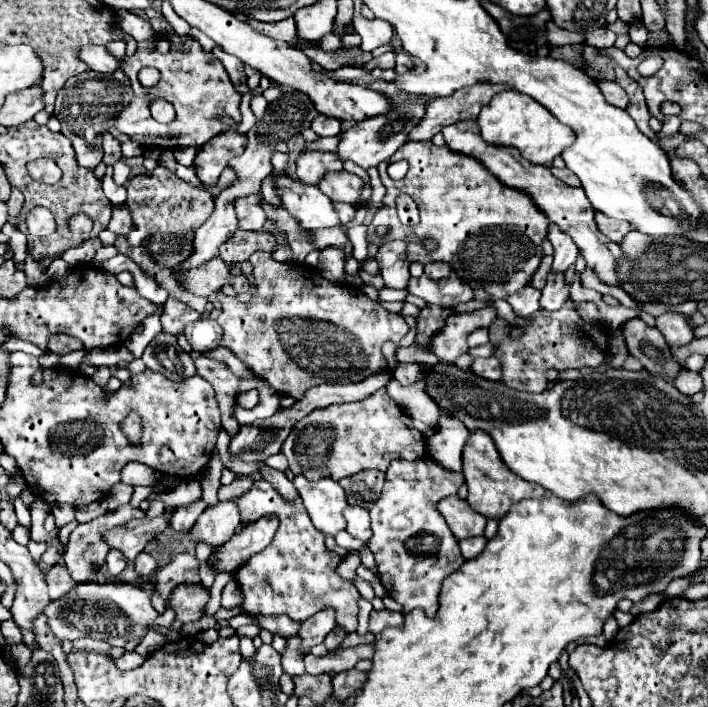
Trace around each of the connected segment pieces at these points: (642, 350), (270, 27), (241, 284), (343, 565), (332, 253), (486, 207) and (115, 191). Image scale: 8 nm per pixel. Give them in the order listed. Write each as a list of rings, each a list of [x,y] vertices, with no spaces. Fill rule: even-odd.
[[[628,319],[622,327],[630,355],[638,357],[650,373],[666,373],[674,377],[682,367],[672,359],[672,353],[656,327],[646,325],[642,319]]]
[[[250,17],[246,19],[248,25],[252,25],[252,29],[256,29],[258,33],[264,33],[266,37],[276,37],[288,45],[296,45],[296,29],[294,29],[294,19],[284,19],[280,23],[262,23],[262,21],[252,21]]]
[[[220,257],[208,261],[202,267],[190,269],[182,275],[182,285],[200,297],[210,297],[214,293],[218,293],[224,285],[232,285],[236,289],[238,295],[250,293],[250,281],[246,275],[230,275],[230,267],[220,261]]]
[[[348,551],[346,557],[342,557],[342,561],[336,567],[336,575],[340,575],[342,579],[348,579],[352,583],[356,583],[358,575],[356,569],[360,567],[360,553],[358,551]]]
[[[352,245],[346,247],[328,247],[320,251],[320,263],[318,269],[322,275],[332,281],[332,283],[342,283],[344,281],[344,255],[352,253]]]
[[[410,141],[402,145],[400,153],[394,153],[388,161],[378,165],[378,171],[386,187],[386,195],[382,201],[384,205],[374,213],[374,219],[368,225],[368,241],[382,245],[384,241],[404,239],[408,243],[408,261],[446,261],[470,287],[482,287],[490,295],[490,305],[518,293],[530,283],[544,257],[540,245],[546,239],[550,221],[532,205],[532,197],[528,197],[528,193],[500,185],[500,181],[496,181],[484,165],[472,161],[472,157],[452,153],[448,147],[436,147],[432,141]],[[400,159],[406,159],[410,169],[404,179],[392,181],[386,167]],[[400,193],[410,195],[420,209],[418,235],[398,219],[396,199]],[[380,225],[388,225],[386,235],[376,233],[376,227]],[[424,237],[438,241],[438,249],[434,253],[428,253],[422,247],[420,239]]]
[[[108,167],[106,175],[104,175],[104,179],[102,179],[102,189],[104,189],[106,197],[108,197],[114,205],[126,201],[126,187],[114,183],[114,179],[112,179],[112,167]]]

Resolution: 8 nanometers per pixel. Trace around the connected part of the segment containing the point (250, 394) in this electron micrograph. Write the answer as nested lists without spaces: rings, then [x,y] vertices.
[[[256,389],[246,391],[246,393],[240,395],[240,405],[244,405],[244,409],[254,409],[258,403],[260,403],[260,397],[258,397]]]

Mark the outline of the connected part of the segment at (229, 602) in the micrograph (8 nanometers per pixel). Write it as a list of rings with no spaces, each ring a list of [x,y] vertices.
[[[226,585],[222,589],[222,607],[232,609],[232,607],[240,607],[242,605],[242,593],[238,585]]]

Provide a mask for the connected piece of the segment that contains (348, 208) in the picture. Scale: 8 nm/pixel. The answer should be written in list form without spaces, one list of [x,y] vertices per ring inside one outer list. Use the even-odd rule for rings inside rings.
[[[334,203],[334,207],[336,207],[336,211],[338,211],[338,217],[340,217],[340,223],[342,223],[342,225],[354,221],[354,215],[356,215],[356,207],[354,207],[354,205]]]

